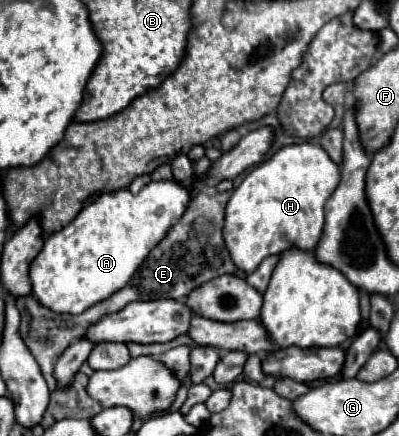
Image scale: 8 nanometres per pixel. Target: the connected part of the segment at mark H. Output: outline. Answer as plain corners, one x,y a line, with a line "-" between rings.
310,142
284,146
276,150
268,160
254,166
246,174
242,184
232,192
226,204
224,240
226,240
226,250
230,252
230,258
234,260
234,266
242,270
244,274
250,274
258,268
258,264
264,258
272,254
282,254
288,248
312,252
322,236
324,204
332,196
334,188
338,186
338,176
340,176
340,170
330,160
330,156
324,152
324,148
318,144
310,144

